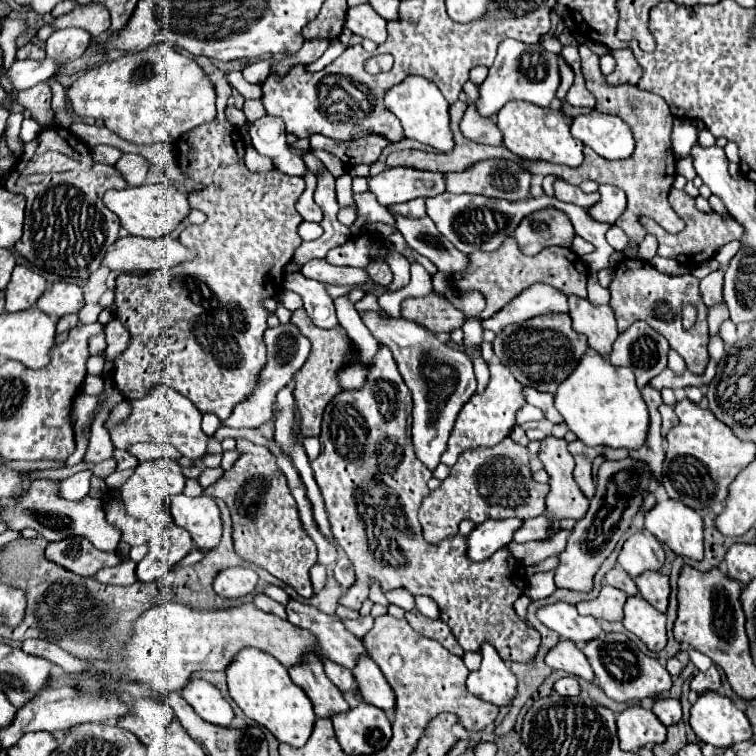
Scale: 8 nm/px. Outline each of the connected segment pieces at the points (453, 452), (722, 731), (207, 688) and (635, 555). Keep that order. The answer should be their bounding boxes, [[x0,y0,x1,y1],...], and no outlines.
[[441,363,527,465],[689,693,753,747],[181,679,233,727],[619,531,665,579]]

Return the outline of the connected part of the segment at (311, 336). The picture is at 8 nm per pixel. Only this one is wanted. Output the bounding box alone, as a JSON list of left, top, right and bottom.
[291,309,353,437]

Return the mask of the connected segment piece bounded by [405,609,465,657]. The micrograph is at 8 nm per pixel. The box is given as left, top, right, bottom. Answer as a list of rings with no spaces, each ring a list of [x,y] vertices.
[[[417,609],[407,611],[407,613],[405,613],[405,619],[407,619],[407,623],[409,623],[415,631],[419,631],[421,635],[425,635],[425,637],[429,637],[429,639],[439,641],[447,651],[451,651],[453,655],[463,657],[463,653],[465,653],[465,651],[463,651],[463,649],[461,649],[461,645],[455,641],[455,637],[453,637],[451,629],[449,629],[443,621],[427,619],[427,617],[423,617]]]

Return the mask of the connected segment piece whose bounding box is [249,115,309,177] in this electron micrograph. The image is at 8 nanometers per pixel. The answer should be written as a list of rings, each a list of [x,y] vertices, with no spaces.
[[[265,115],[265,117],[257,119],[249,129],[251,145],[261,155],[271,157],[279,171],[289,173],[289,175],[305,177],[309,173],[309,169],[303,163],[303,159],[287,145],[285,135],[287,133],[283,129],[283,119],[273,117],[273,115]]]

